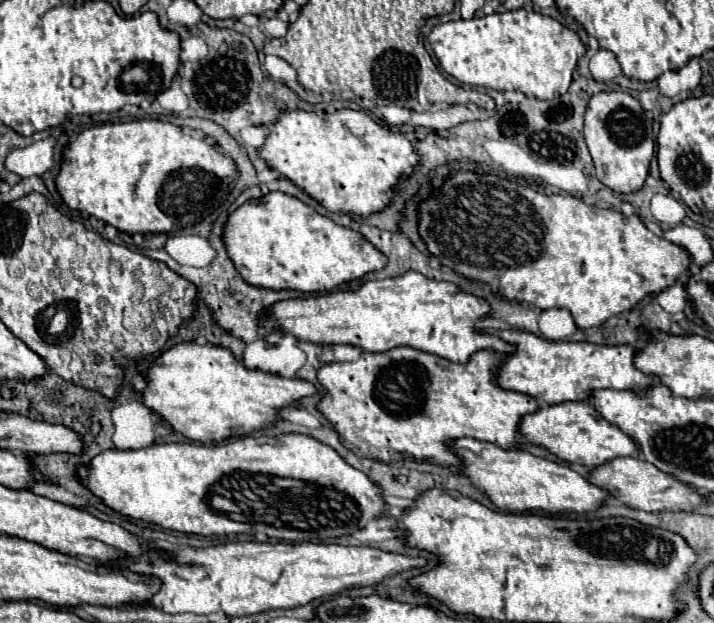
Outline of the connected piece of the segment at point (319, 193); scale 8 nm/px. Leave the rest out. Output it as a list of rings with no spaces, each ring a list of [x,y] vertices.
[[[284,110],[284,112],[280,114],[280,118],[272,124],[272,128],[270,128],[270,132],[268,132],[268,138],[266,138],[264,146],[258,150],[258,154],[260,154],[260,158],[266,160],[266,164],[268,164],[270,168],[274,168],[278,174],[282,174],[284,178],[288,178],[290,182],[294,182],[298,188],[304,190],[304,194],[312,196],[312,198],[314,198],[318,204],[322,204],[326,210],[330,210],[330,212],[340,212],[340,214],[354,212],[354,214],[358,214],[358,216],[368,216],[368,214],[372,214],[372,212],[382,210],[382,208],[392,200],[392,196],[394,196],[394,192],[396,192],[396,190],[394,190],[394,188],[396,188],[396,182],[400,182],[404,174],[410,174],[410,170],[418,164],[418,154],[414,152],[410,140],[406,140],[402,134],[392,132],[392,130],[386,128],[386,126],[376,124],[368,114],[358,112],[358,110],[336,110],[336,112],[332,112],[332,114],[328,114],[328,112],[306,112],[306,110]]]

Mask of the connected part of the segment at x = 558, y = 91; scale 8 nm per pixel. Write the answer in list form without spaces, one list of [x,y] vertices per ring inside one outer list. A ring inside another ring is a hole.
[[[524,8],[440,24],[428,34],[428,42],[442,70],[462,84],[494,90],[520,90],[524,94],[534,94],[540,100],[552,100],[566,94],[572,82],[572,70],[576,68],[578,58],[586,54],[586,46],[574,30],[550,16]]]

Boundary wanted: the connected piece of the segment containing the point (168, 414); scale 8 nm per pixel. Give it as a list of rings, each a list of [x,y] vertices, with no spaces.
[[[180,342],[168,350],[164,350],[148,368],[146,374],[146,388],[140,392],[144,406],[158,414],[176,434],[182,434],[188,440],[212,444],[222,442],[224,438],[238,436],[238,434],[250,434],[252,430],[264,428],[272,422],[276,422],[276,412],[282,406],[294,404],[302,396],[314,394],[314,386],[306,380],[298,378],[282,378],[276,374],[266,374],[262,370],[250,370],[244,364],[240,364],[234,354],[228,348],[220,346],[198,346],[194,342]]]

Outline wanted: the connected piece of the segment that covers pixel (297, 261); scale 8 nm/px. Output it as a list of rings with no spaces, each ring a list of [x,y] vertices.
[[[268,192],[260,200],[248,200],[230,212],[224,224],[224,246],[228,246],[228,256],[248,284],[308,294],[328,292],[370,270],[380,270],[388,262],[362,234],[334,224],[284,192]]]

